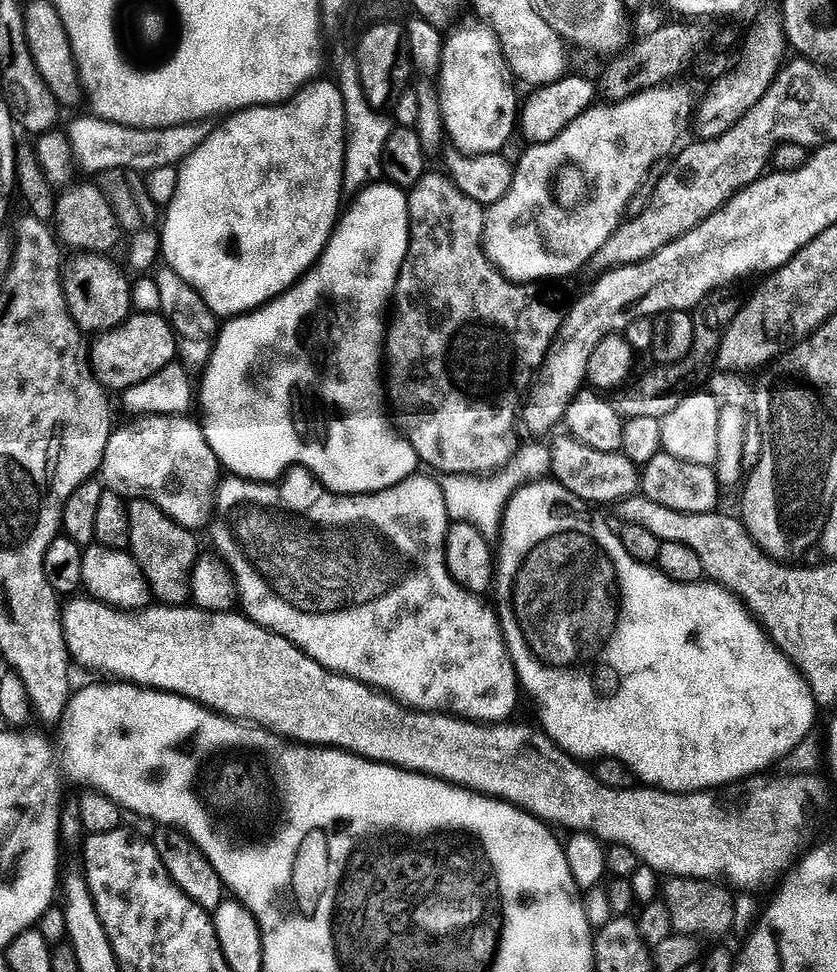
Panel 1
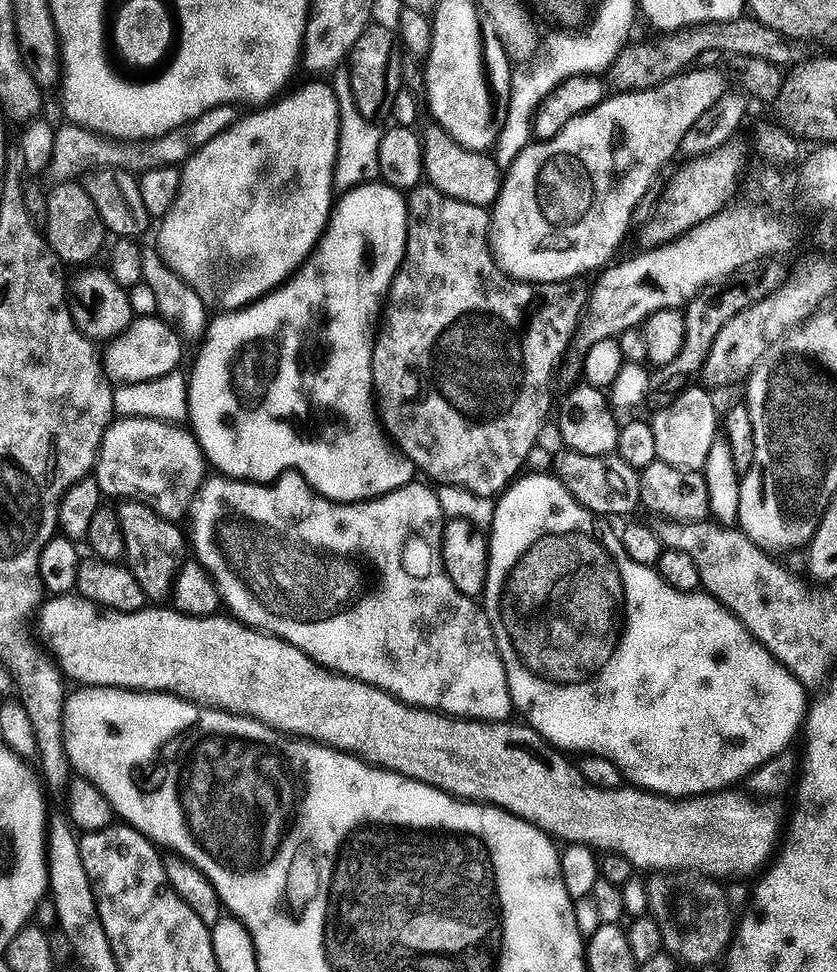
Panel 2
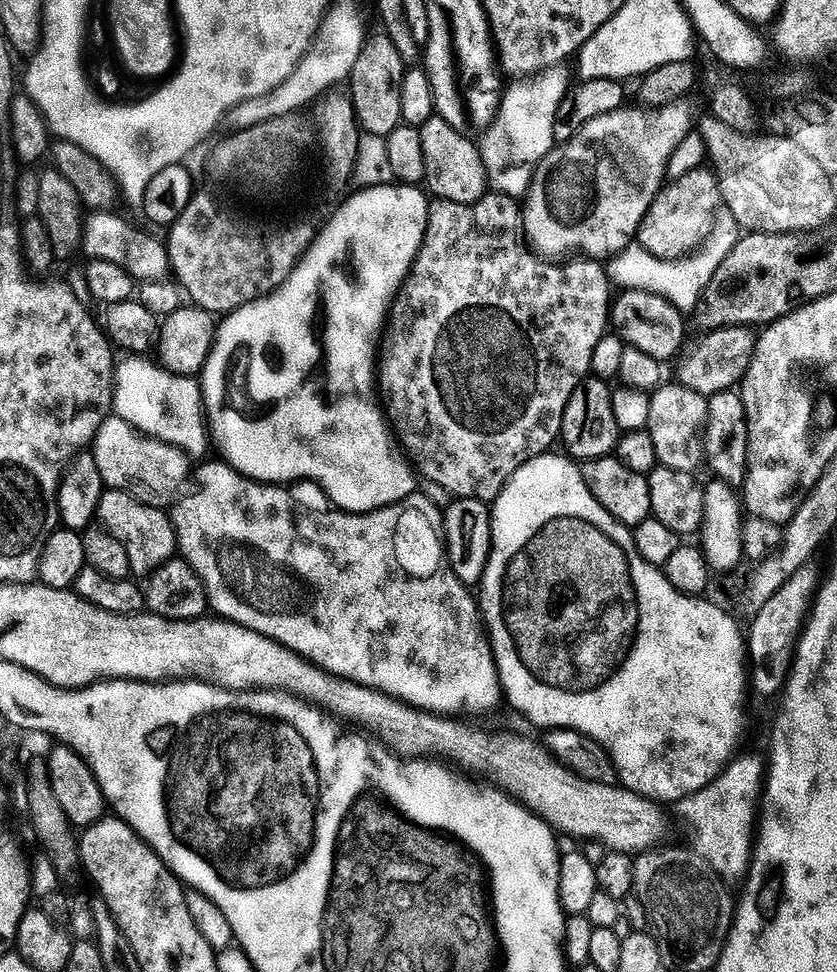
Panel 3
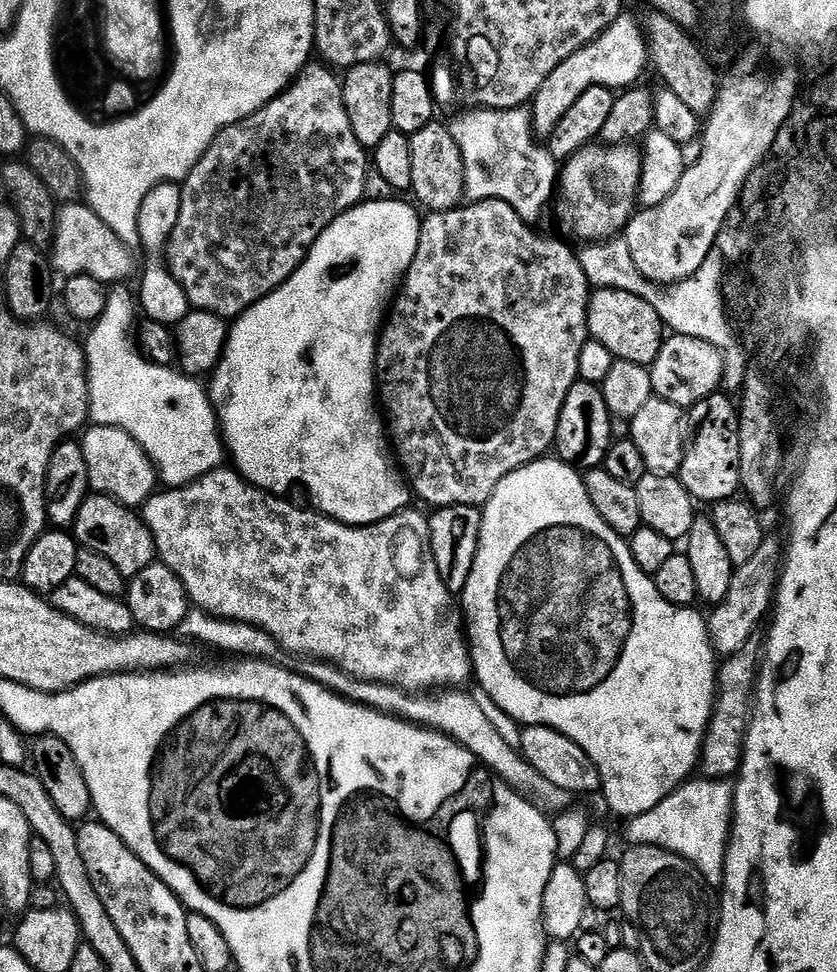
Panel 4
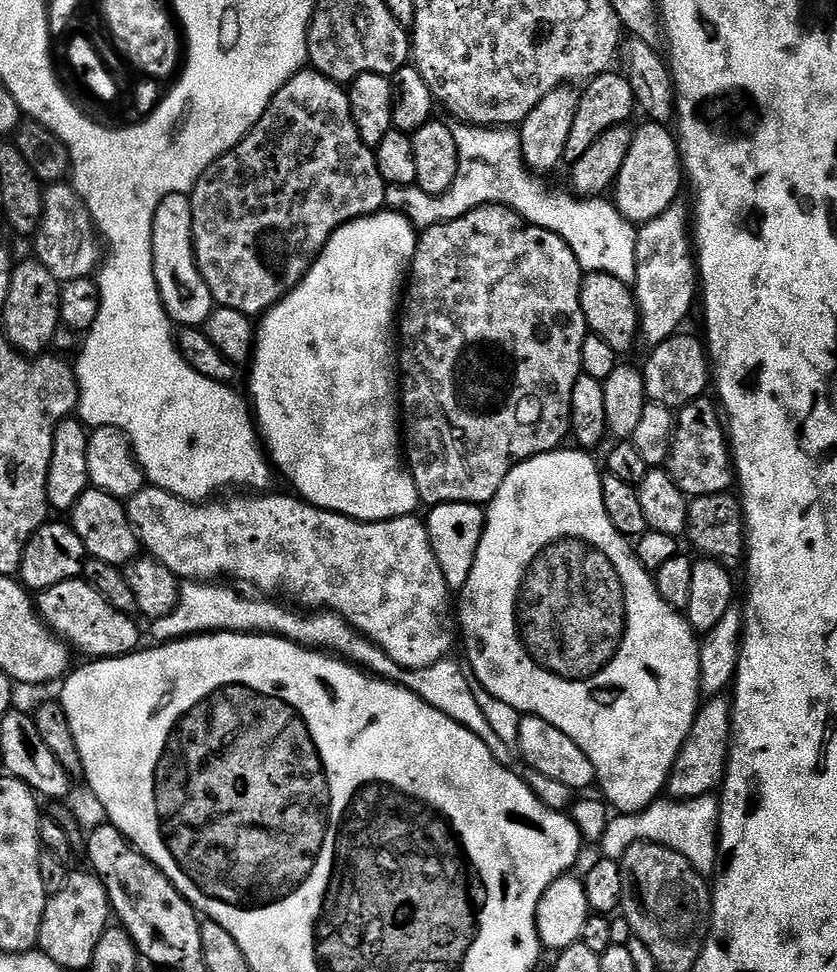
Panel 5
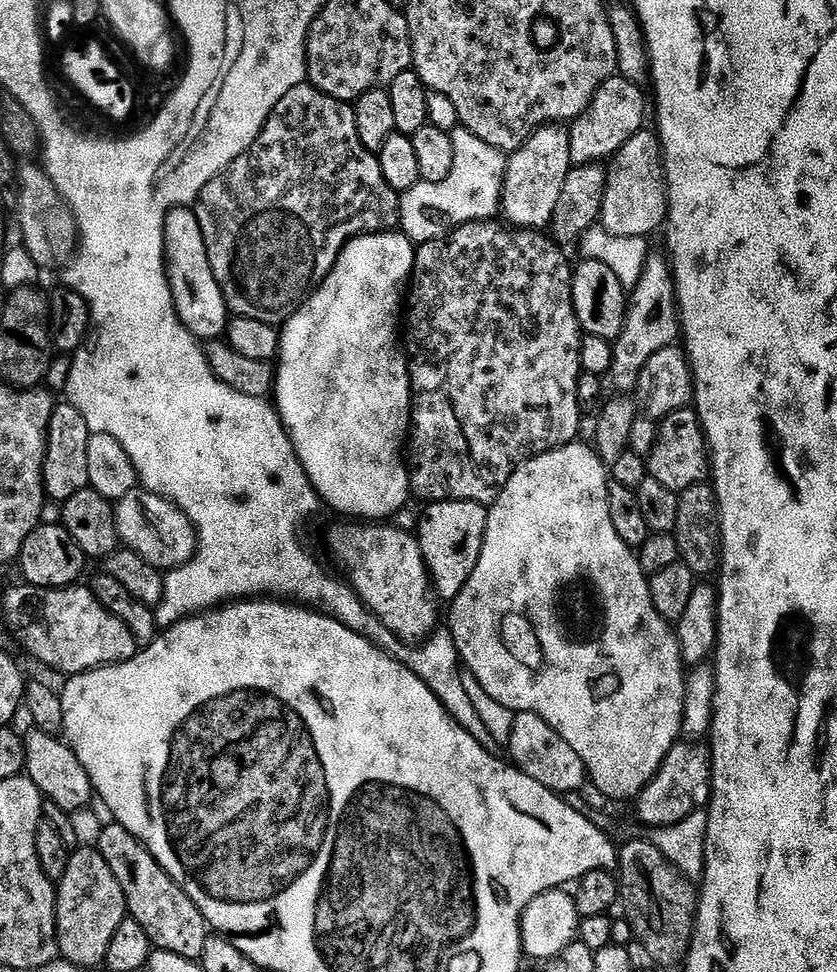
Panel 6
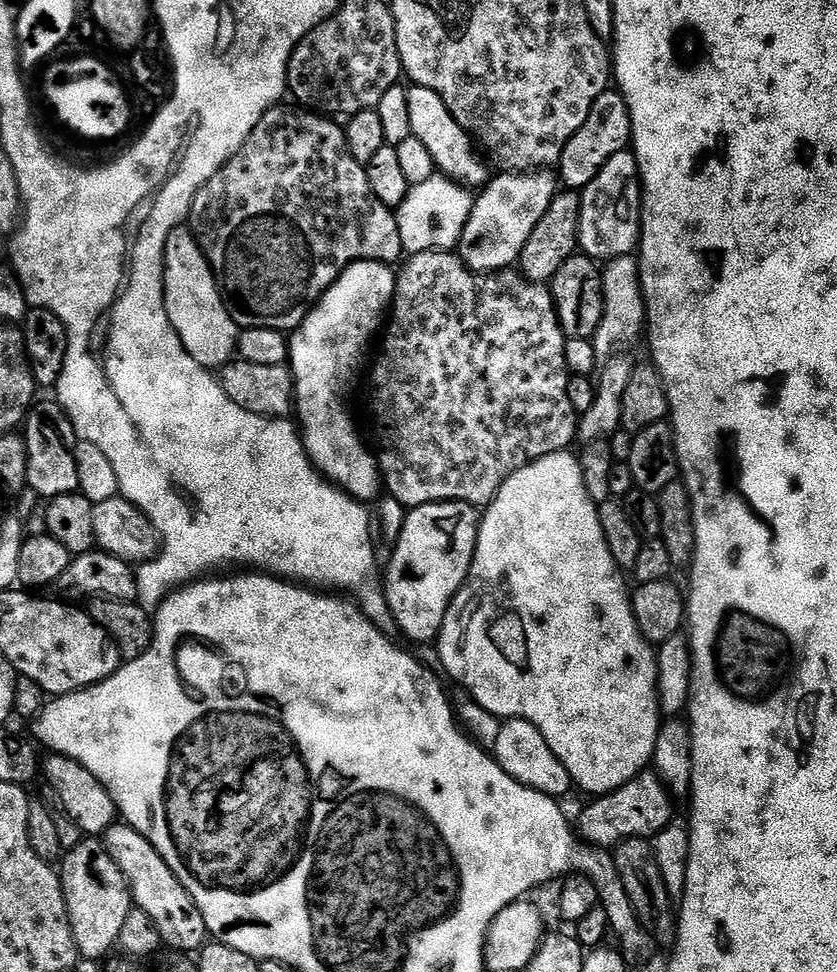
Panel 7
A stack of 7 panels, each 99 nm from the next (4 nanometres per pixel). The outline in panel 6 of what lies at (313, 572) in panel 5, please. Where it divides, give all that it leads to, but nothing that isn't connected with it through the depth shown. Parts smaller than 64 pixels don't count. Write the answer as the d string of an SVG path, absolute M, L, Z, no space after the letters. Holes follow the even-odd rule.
M340 522L328 532L328 548L344 563L348 571L347 579L352 589L366 607L379 618L387 628L404 642L423 642L437 631L436 619L440 612L436 609L438 597L432 586L432 578L420 549L420 541L415 535L400 528L387 528L384 522Z

